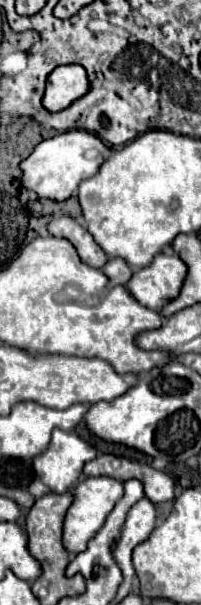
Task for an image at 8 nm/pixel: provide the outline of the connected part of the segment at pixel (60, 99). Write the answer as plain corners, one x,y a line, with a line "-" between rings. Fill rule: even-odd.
77,64
57,66
47,76
45,94
41,98
41,104
49,112
59,112
61,108
67,108
69,104
73,104
73,100
81,98
87,90
89,90
89,82
81,66

